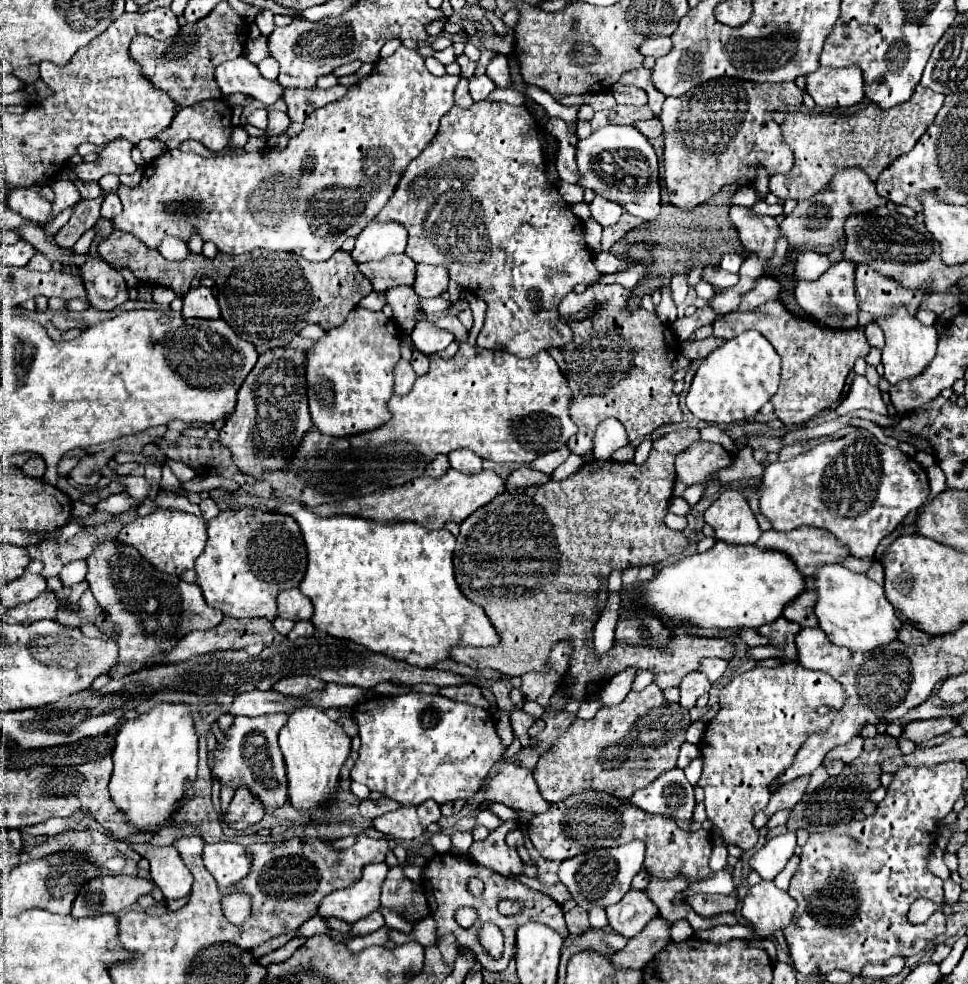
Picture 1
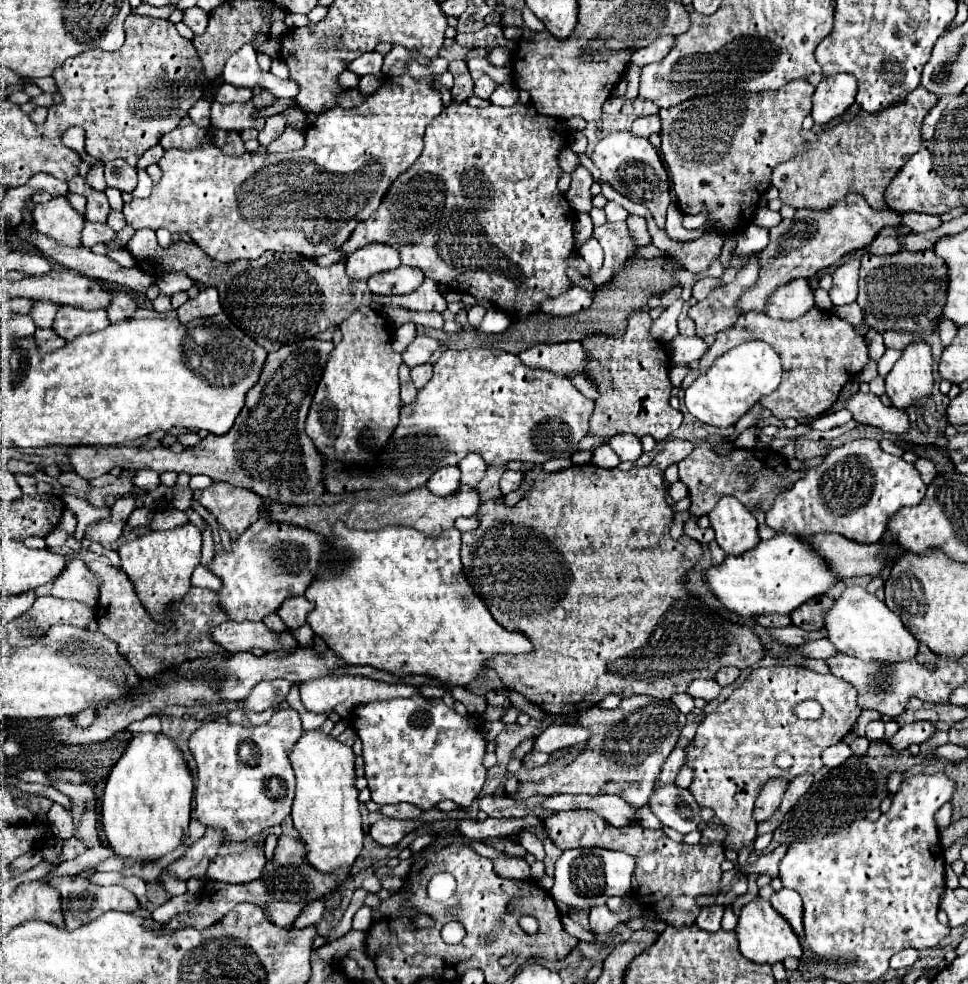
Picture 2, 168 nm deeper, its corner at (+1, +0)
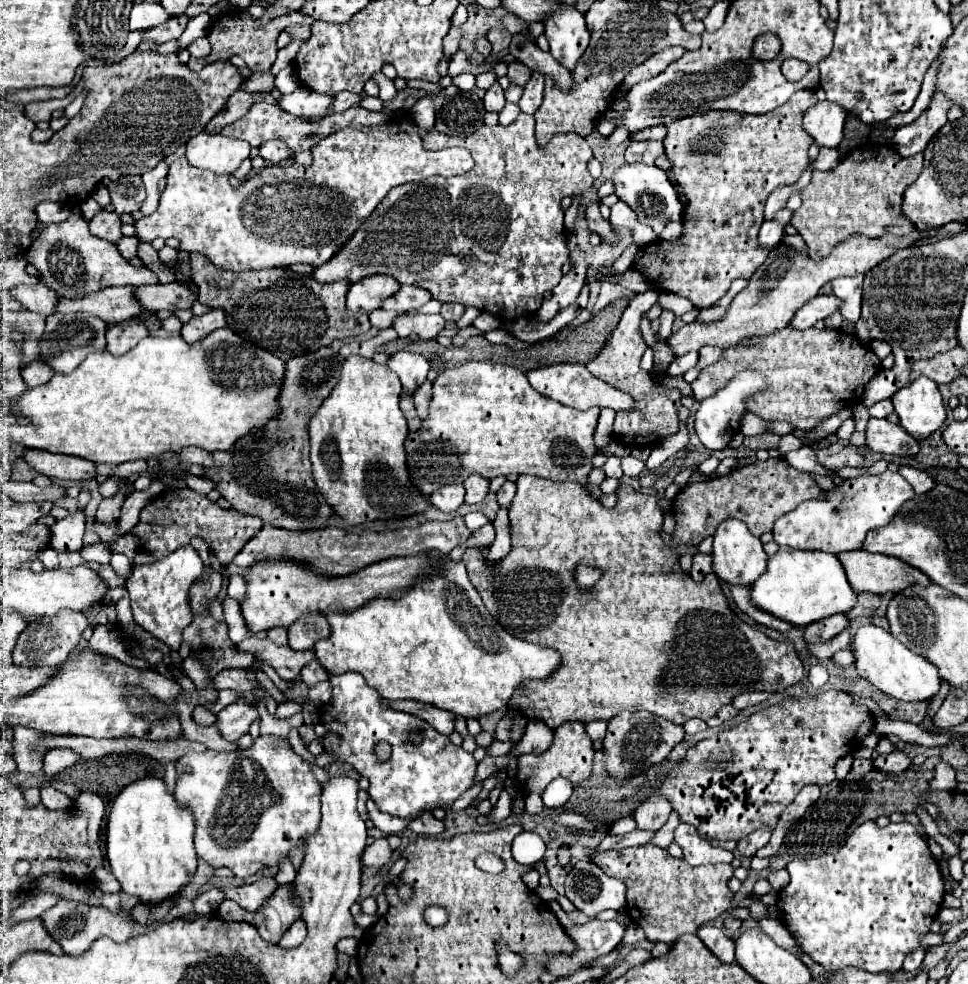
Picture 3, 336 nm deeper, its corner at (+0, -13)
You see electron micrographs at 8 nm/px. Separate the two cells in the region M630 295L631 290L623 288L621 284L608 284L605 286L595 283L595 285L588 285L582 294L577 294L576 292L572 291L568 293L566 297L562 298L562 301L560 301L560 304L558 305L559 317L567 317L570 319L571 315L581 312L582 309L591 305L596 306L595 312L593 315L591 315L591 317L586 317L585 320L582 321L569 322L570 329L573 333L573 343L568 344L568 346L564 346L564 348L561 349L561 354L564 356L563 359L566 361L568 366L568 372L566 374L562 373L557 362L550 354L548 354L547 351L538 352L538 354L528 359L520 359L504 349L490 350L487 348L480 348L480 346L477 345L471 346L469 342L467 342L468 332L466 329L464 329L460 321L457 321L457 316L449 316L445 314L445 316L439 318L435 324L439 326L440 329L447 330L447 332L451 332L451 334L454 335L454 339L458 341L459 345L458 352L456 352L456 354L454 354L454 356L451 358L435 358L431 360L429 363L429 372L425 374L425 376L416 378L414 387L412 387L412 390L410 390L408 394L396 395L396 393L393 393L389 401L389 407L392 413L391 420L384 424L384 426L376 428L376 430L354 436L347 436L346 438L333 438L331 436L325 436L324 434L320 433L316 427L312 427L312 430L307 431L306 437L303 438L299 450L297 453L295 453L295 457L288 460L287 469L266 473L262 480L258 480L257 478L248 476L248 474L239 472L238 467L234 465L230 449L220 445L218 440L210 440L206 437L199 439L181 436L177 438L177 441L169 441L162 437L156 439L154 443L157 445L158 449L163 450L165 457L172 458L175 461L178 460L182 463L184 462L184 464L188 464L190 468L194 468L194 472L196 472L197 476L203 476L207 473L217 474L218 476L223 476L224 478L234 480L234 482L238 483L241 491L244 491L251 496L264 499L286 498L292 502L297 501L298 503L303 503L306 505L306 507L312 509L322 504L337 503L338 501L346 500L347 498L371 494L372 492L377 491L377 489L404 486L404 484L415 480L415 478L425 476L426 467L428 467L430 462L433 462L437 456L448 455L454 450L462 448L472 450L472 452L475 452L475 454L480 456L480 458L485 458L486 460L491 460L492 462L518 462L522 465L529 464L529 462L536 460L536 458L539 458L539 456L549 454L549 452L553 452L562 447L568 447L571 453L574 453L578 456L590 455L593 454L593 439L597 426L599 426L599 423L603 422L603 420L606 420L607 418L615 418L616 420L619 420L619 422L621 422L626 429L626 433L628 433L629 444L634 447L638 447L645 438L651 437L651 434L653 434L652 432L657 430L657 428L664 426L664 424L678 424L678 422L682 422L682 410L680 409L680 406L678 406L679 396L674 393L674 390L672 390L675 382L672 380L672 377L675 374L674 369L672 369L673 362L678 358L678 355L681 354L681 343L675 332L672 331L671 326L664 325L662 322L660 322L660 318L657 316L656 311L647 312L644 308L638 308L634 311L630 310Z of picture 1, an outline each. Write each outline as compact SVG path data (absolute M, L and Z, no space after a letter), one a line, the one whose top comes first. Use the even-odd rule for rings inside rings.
M621 284L588 285L580 293L570 292L562 298L558 305L559 317L567 317L581 312L582 309L595 305L596 309L591 317L577 322L569 322L573 333L573 343L564 346L561 354L568 366L565 374L568 386L573 392L570 408L571 421L576 424L576 435L566 443L566 447L578 456L593 454L594 434L599 426L607 418L619 420L628 433L629 444L638 447L645 438L651 437L652 432L664 426L664 424L678 424L682 422L682 410L678 406L679 396L674 393L673 362L681 354L681 343L672 331L671 326L660 322L657 312L647 312L644 308L630 310L631 290L623 288Z
M447 315L435 322L440 329L447 330L458 341L458 352L451 358L435 358L429 363L429 372L416 378L414 387L408 394L390 397L389 407L392 418L384 426L370 432L333 438L320 433L316 427L307 431L295 457L290 458L287 469L266 473L262 480L238 471L234 465L230 449L219 444L218 440L186 438L177 441L164 437L154 443L163 450L165 457L184 462L194 468L197 476L217 474L238 483L241 491L264 499L286 498L315 508L322 504L337 503L347 498L371 494L377 489L404 486L415 478L425 476L426 467L439 455L451 454L454 450L466 448L480 458L496 463L518 462L529 464L543 454L549 454L562 447L571 436L576 435L577 426L571 421L570 408L573 392L568 386L565 374L547 351L538 352L528 359L520 359L504 349L487 349L471 346L467 342L468 332L457 316Z

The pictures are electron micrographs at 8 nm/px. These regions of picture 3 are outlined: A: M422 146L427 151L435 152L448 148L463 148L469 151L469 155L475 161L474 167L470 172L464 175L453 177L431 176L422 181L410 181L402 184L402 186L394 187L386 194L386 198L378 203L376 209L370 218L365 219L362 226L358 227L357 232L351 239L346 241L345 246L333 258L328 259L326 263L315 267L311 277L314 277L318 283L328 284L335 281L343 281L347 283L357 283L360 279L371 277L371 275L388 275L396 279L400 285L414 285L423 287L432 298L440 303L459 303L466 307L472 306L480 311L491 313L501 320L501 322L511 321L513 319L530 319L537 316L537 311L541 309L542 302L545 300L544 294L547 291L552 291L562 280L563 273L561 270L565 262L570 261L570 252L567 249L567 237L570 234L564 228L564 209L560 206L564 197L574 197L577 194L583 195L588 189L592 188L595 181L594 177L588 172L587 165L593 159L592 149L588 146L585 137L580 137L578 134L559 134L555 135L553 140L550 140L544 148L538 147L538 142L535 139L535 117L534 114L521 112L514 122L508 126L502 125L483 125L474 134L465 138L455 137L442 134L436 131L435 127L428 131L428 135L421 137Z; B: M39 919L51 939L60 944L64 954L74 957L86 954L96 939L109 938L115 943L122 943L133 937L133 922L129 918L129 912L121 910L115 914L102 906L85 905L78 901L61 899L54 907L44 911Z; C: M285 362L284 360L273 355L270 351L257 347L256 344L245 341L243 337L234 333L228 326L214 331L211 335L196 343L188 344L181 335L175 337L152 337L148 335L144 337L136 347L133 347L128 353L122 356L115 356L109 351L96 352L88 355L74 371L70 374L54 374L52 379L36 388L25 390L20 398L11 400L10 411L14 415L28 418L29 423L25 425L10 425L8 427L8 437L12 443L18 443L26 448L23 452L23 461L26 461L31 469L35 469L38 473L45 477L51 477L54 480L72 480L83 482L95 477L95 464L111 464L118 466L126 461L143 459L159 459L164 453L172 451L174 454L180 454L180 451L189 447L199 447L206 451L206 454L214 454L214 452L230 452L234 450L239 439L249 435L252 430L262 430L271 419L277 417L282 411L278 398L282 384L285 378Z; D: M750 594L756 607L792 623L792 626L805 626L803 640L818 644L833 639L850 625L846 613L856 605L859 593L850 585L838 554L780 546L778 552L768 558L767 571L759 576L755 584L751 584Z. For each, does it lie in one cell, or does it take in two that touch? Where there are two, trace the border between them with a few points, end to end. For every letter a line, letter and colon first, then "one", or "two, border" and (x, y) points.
A: one
B: one
C: two, border (26, 449), (40, 448), (55, 453), (71, 454), (86, 458), (94, 464)
D: two, border (845, 615), (842, 613), (831, 614), (805, 626)

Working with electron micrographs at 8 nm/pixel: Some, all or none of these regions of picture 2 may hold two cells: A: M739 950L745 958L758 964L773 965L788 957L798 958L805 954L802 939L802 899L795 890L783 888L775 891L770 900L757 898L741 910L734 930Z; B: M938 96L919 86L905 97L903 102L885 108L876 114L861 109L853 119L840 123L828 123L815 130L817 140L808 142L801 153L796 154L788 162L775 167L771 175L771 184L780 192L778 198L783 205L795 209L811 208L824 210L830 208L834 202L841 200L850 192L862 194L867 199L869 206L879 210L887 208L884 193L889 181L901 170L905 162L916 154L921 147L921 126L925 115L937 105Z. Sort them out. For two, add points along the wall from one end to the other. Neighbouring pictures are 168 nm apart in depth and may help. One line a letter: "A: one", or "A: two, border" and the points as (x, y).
A: two, border (770, 900), (770, 903), (788, 921), (800, 940)
B: one

